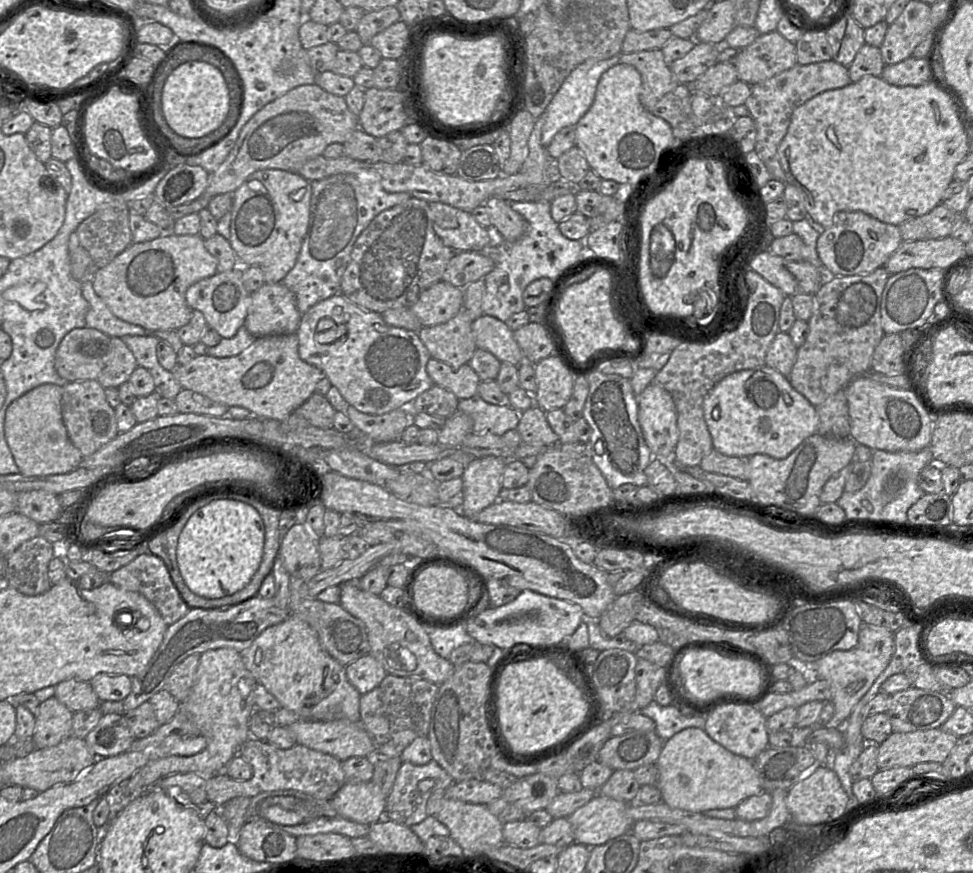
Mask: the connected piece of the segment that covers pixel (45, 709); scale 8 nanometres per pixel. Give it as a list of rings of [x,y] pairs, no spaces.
[[[55,695],[41,702],[32,736],[35,747],[52,747],[70,737],[73,714]]]

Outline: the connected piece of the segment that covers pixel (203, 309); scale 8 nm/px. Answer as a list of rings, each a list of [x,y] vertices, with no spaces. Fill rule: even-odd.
[[[239,266],[226,272],[202,279],[191,285],[185,294],[188,305],[193,310],[199,310],[211,326],[222,338],[232,338],[244,325],[250,306],[251,293],[242,281],[242,267]]]

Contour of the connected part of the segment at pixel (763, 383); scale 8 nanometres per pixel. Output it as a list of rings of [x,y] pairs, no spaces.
[[[768,366],[742,370],[724,377],[705,396],[703,416],[712,438],[713,449],[731,457],[763,454],[784,459],[806,438],[815,434],[819,424],[815,407],[792,387],[788,377]]]

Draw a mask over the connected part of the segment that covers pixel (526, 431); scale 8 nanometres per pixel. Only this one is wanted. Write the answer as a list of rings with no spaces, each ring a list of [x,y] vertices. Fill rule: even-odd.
[[[535,404],[520,412],[516,429],[523,443],[534,446],[558,445],[559,437],[549,426],[546,412]]]

